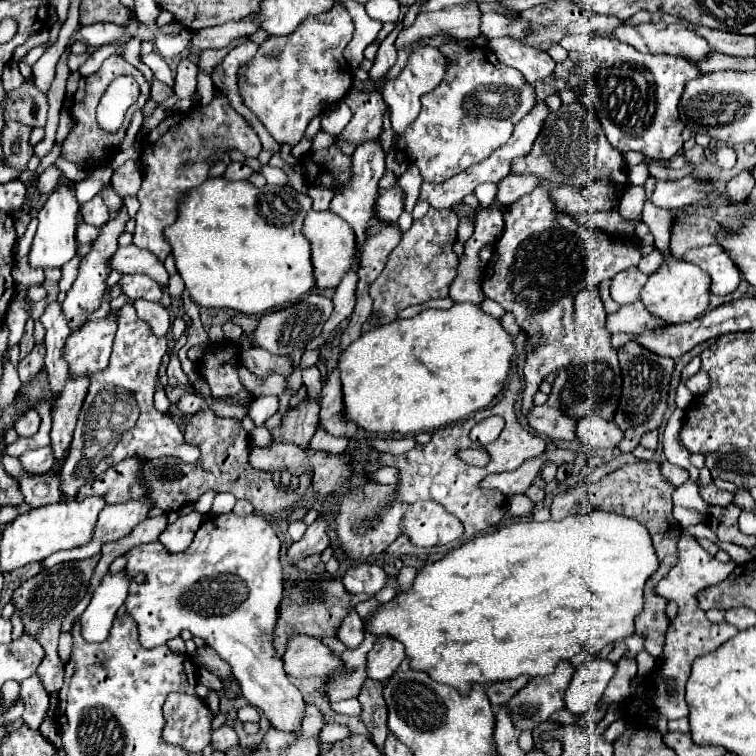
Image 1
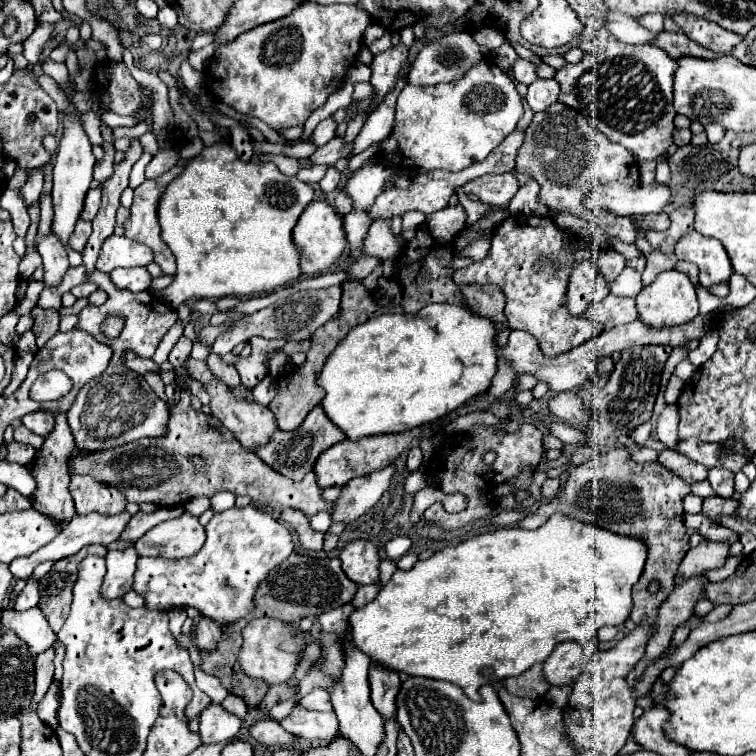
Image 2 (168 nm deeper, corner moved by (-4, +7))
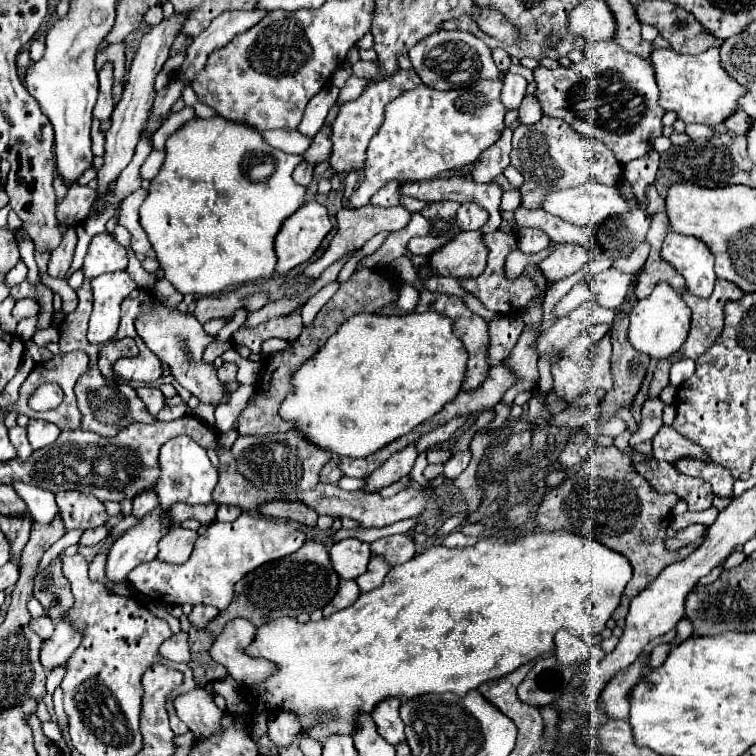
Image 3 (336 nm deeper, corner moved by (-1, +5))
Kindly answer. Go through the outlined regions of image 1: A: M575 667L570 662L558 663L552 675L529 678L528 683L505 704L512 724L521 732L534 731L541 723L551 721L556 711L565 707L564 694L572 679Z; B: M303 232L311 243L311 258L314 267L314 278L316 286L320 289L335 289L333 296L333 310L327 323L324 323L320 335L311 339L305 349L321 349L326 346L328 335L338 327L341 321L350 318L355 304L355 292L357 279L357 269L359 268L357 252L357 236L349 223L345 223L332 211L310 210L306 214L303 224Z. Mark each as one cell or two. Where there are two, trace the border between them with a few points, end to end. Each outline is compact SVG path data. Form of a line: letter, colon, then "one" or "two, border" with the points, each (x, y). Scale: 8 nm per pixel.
A: one
B: two, border (357, 258), (346, 273), (335, 288)

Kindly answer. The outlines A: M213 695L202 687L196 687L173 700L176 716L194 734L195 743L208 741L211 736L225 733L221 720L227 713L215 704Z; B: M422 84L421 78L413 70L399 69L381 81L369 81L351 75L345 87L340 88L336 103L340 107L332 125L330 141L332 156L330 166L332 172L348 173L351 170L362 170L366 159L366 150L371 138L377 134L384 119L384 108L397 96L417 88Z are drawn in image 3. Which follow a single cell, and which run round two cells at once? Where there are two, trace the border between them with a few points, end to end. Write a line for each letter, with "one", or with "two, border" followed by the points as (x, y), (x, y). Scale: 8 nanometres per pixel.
A: one
B: two, border (370, 81), (358, 97), (339, 106)

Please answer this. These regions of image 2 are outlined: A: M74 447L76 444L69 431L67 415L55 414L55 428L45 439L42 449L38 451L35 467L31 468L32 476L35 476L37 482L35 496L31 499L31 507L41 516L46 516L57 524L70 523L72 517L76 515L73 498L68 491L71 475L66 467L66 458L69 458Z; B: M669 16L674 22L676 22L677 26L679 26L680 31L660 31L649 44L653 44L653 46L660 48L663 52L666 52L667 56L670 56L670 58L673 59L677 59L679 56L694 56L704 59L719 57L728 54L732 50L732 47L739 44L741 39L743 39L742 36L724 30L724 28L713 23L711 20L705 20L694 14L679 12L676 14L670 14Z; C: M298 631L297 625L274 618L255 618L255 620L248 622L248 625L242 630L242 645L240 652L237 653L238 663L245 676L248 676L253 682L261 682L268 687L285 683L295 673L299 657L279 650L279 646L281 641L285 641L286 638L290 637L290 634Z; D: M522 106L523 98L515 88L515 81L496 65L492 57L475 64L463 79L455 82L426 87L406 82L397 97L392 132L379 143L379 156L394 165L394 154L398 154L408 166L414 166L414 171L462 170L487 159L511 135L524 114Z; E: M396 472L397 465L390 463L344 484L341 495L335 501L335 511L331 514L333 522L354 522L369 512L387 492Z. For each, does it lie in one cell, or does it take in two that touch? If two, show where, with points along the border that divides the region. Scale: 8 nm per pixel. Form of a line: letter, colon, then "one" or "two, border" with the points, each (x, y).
A: one
B: two, border (680, 31), (702, 47), (721, 54)
C: one
D: one
E: one

